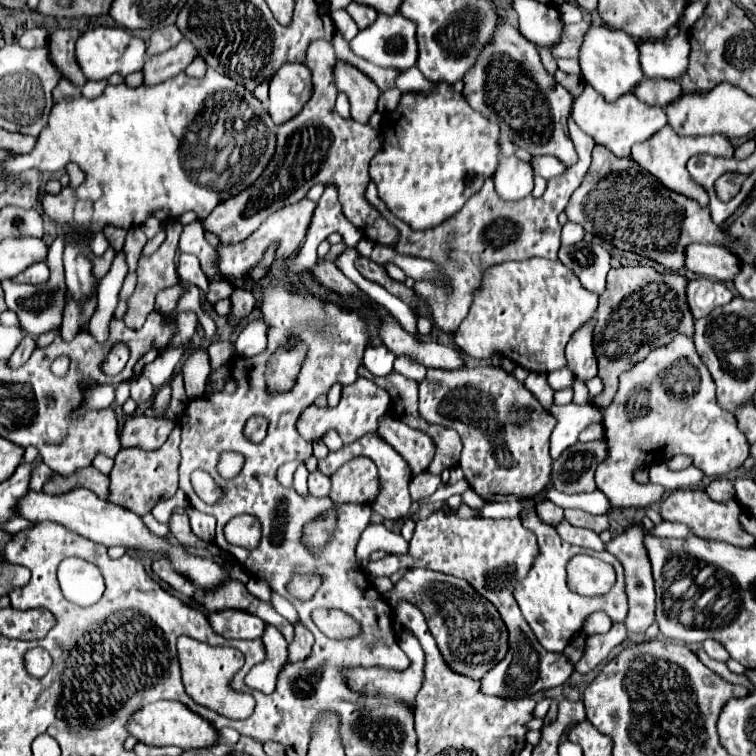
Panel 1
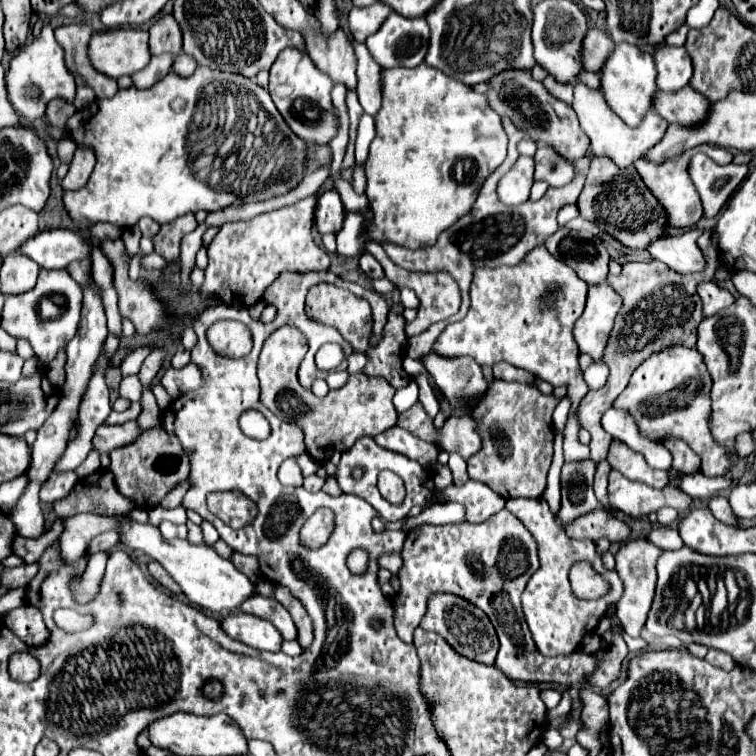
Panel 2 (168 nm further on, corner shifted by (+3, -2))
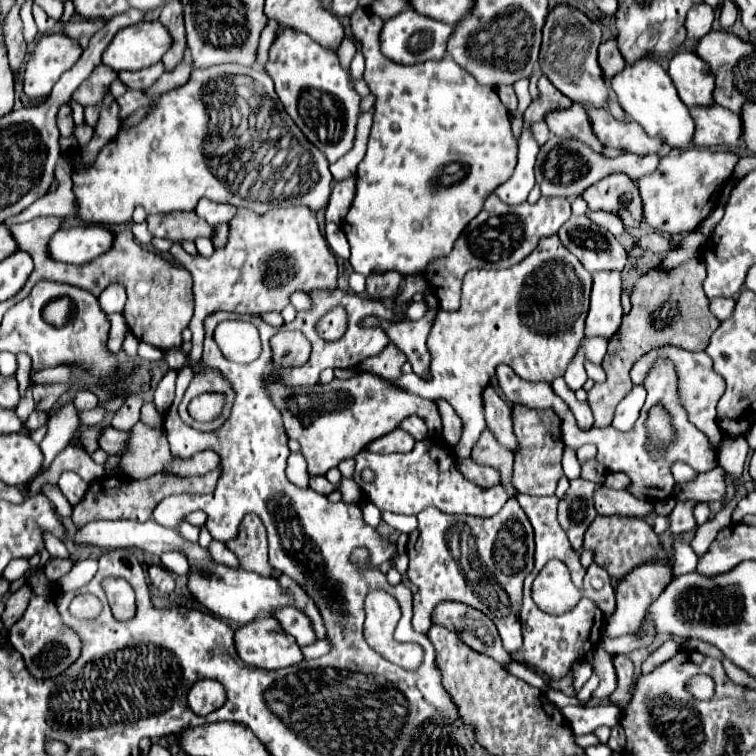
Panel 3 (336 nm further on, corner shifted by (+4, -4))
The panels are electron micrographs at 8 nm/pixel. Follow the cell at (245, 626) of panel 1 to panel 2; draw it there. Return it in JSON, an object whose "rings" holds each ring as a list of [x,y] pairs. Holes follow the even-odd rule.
{"rings":[[[235,613],[235,615],[227,615],[221,621],[223,631],[235,639],[241,641],[257,651],[271,651],[271,653],[279,653],[281,651],[281,643],[283,637],[277,631],[277,627],[261,617],[255,615],[245,615],[245,613]]]}

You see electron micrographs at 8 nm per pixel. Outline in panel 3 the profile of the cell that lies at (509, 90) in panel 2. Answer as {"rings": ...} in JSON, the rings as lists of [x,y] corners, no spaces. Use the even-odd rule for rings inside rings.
{"rings":[[[572,103],[572,107],[568,107],[568,109],[556,109],[556,111],[546,113],[544,121],[548,123],[548,129],[552,135],[564,137],[564,139],[578,139],[578,141],[586,143],[592,151],[596,151],[596,153],[602,151],[600,141],[592,135],[592,129],[588,127],[588,119],[586,119],[584,111],[580,111],[580,107],[576,107],[576,103]]]}

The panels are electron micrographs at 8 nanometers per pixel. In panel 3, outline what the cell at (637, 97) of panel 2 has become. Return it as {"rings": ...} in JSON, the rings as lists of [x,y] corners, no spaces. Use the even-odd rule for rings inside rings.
{"rings":[[[638,59],[632,65],[626,65],[620,73],[612,77],[612,91],[624,113],[642,125],[648,135],[660,135],[670,147],[686,149],[692,143],[694,123],[688,113],[688,107],[676,95],[672,81],[666,69],[654,59]]]}

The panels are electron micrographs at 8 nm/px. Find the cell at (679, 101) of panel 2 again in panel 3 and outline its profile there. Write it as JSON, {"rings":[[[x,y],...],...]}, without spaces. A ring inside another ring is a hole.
{"rings":[[[710,105],[710,107],[692,107],[690,115],[694,119],[694,137],[692,143],[696,147],[716,147],[716,145],[742,145],[740,143],[740,117],[738,113],[732,113],[720,105]]]}

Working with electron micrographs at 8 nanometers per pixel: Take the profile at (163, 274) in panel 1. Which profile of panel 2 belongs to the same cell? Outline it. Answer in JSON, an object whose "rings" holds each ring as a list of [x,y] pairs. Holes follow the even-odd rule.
{"rings":[[[187,213],[185,217],[179,217],[177,221],[171,221],[171,223],[165,223],[159,227],[157,235],[153,237],[153,243],[155,243],[155,251],[159,255],[163,255],[165,259],[173,261],[179,257],[179,251],[181,251],[181,239],[191,233],[195,227],[197,227],[197,219],[193,213]]]}

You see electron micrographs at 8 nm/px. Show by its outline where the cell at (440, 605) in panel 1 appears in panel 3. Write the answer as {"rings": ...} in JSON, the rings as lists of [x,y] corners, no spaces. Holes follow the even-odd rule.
{"rings":[[[456,601],[438,603],[432,611],[432,625],[442,625],[454,631],[468,647],[492,657],[498,663],[510,661],[510,655],[504,651],[494,623],[482,611],[470,605]]]}

